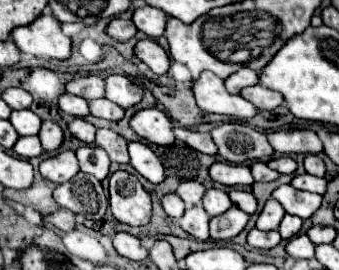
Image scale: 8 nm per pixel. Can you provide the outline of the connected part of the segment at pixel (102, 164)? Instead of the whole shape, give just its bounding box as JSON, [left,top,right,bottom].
[77,145,109,181]

